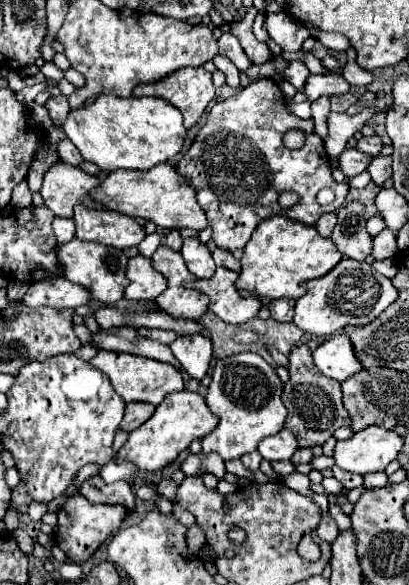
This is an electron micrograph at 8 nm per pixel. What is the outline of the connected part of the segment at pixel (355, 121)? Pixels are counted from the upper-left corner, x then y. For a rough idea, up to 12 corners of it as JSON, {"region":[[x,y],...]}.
{"region":[[365,107],[359,115],[329,113],[325,149],[341,155],[347,141],[361,131],[379,107]]}

